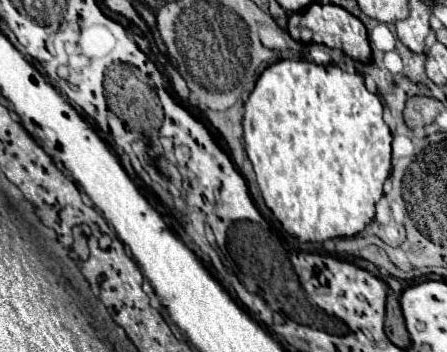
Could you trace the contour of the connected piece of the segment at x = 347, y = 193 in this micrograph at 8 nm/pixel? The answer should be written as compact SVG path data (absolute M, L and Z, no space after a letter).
M297 59L279 61L263 71L253 93L249 95L249 99L245 103L243 129L245 129L245 137L243 137L245 149L249 155L249 161L253 163L263 199L265 199L267 207L271 209L271 213L275 215L275 219L283 225L283 229L289 235L293 235L299 241L327 241L327 239L335 239L335 237L353 237L359 231L363 231L365 225L373 219L375 203L381 199L383 183L391 171L391 131L389 131L387 123L383 121L383 105L381 105L379 97L365 89L361 75L357 75L357 73L351 75L351 73L339 69L337 65L317 65L311 61L297 61Z

